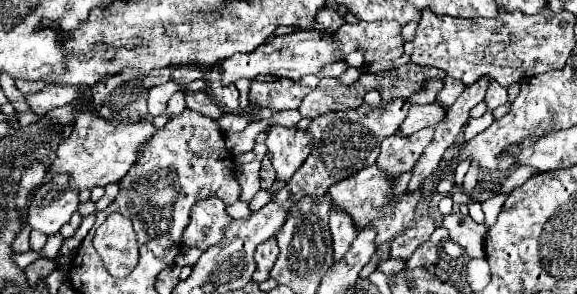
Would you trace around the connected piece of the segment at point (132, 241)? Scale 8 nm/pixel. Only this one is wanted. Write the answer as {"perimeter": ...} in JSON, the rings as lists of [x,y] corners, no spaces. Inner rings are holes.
{"perimeter":[[[118,212],[110,214],[106,222],[98,226],[92,244],[112,276],[124,278],[138,264],[136,234],[130,220]]]}

